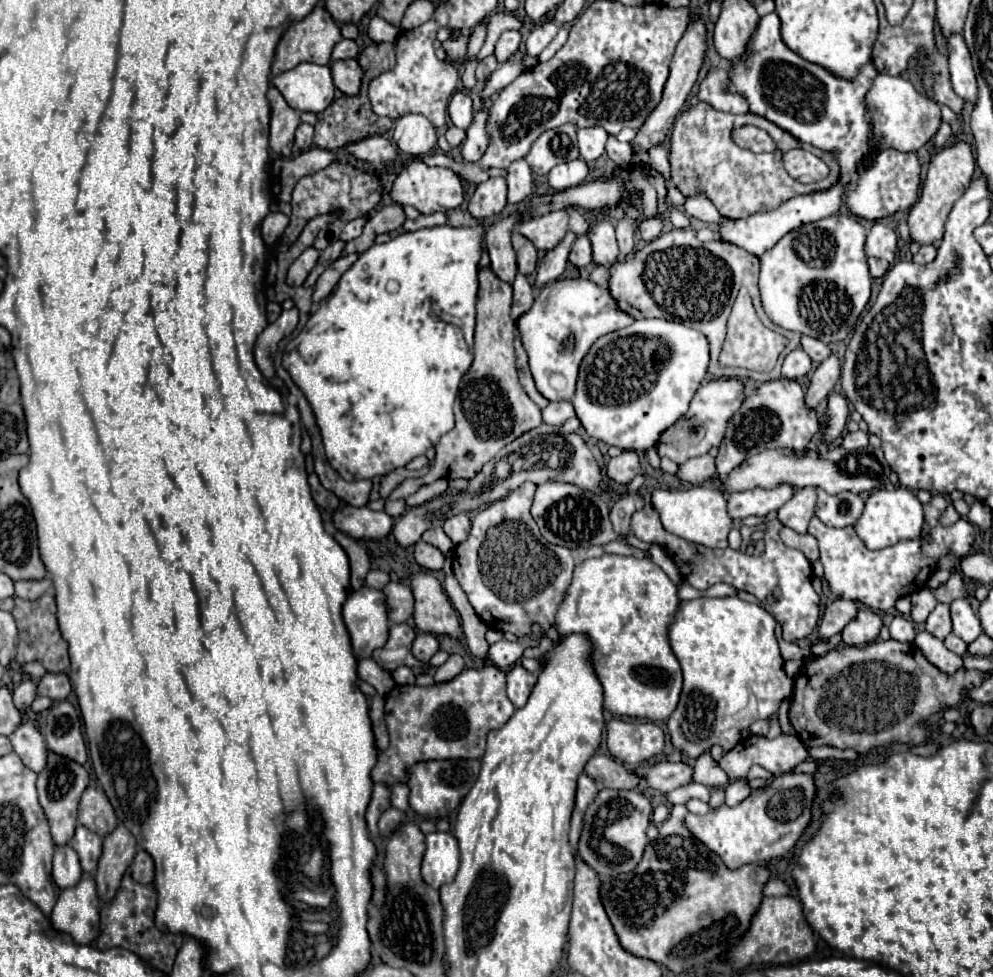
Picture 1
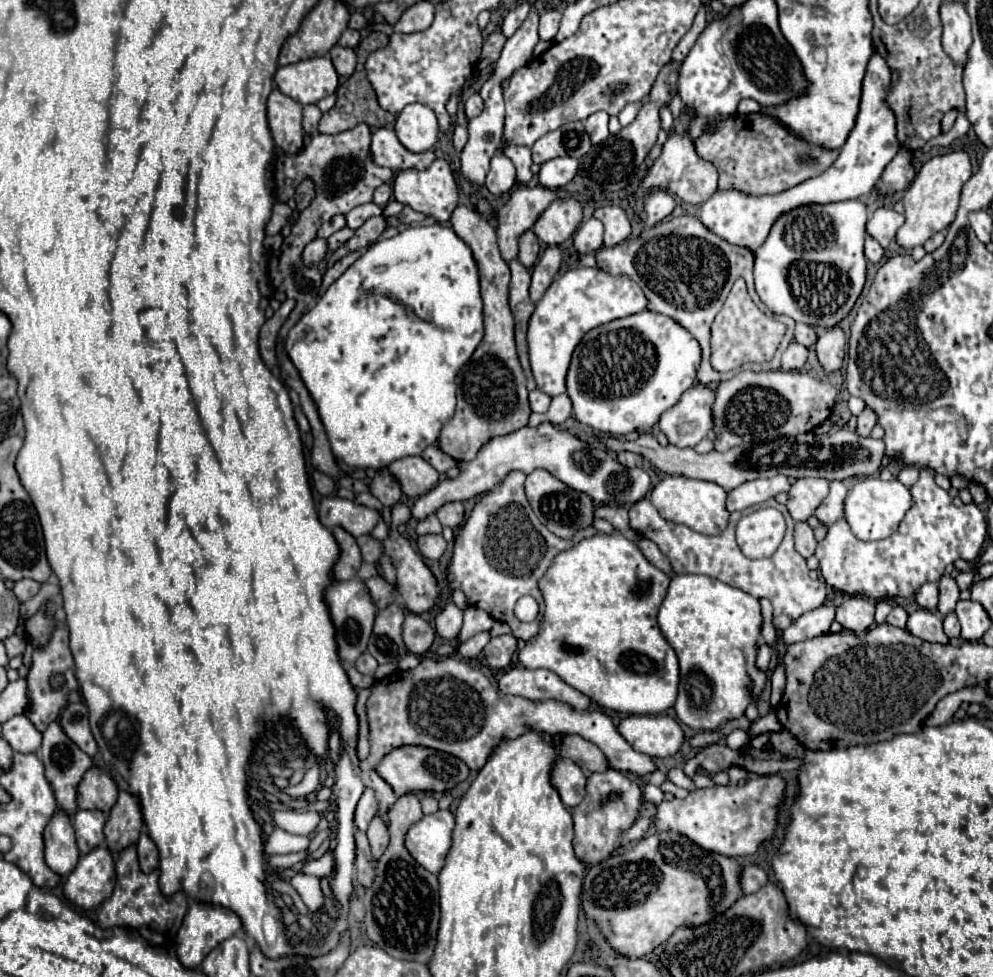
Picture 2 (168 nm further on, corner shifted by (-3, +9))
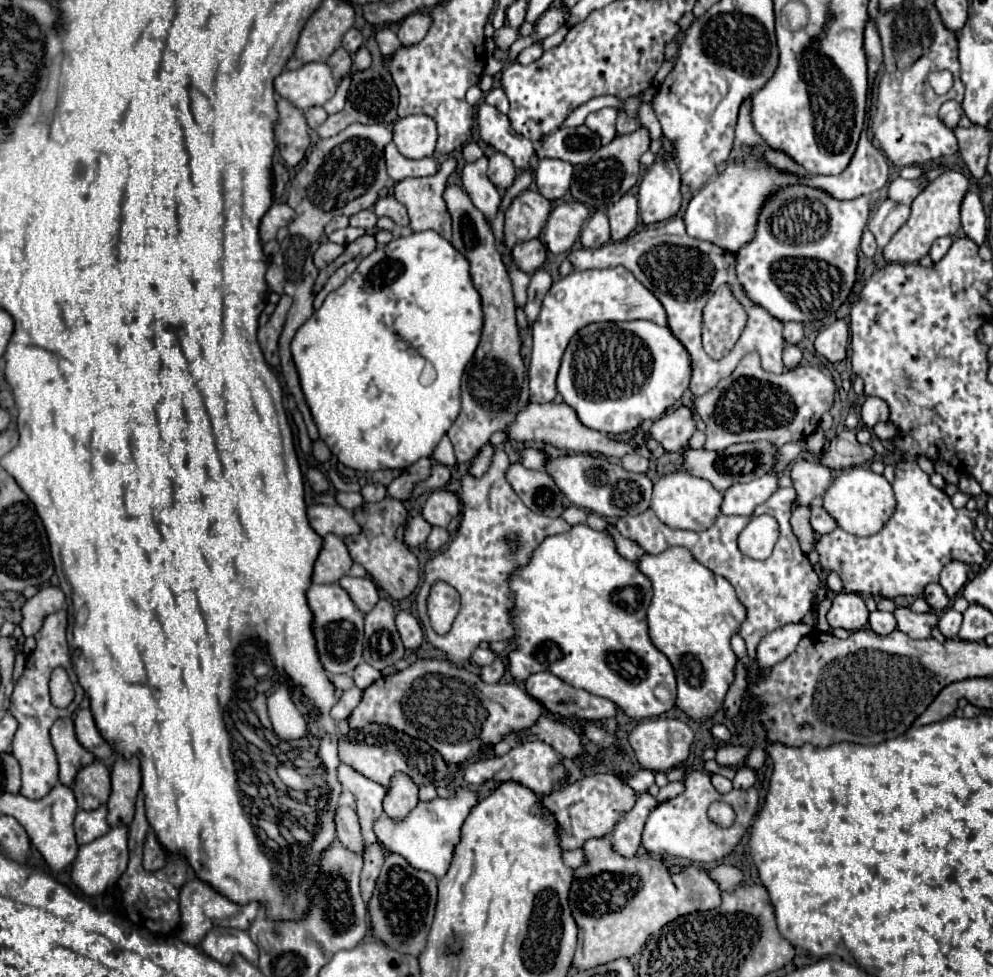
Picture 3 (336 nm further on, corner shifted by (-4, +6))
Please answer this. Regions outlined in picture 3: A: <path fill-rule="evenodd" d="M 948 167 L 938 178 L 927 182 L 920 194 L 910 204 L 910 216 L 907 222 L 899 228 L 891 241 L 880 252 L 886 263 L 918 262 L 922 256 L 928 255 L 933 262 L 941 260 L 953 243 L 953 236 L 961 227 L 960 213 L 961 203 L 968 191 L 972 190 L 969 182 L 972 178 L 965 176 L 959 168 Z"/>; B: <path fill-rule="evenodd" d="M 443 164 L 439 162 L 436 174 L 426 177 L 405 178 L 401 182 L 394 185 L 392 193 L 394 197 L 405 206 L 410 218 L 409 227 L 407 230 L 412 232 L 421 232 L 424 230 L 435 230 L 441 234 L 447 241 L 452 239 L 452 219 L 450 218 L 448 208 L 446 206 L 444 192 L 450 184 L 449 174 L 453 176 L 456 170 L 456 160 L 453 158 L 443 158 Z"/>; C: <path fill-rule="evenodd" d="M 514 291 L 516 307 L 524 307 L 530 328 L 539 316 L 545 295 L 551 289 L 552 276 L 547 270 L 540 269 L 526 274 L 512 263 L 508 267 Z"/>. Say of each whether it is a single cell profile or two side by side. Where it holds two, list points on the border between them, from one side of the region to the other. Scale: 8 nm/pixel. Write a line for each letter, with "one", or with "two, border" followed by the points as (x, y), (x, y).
A: two, border (951, 237), (949, 235), (939, 237), (930, 246), (928, 254)
B: one
C: two, border (530, 275), (525, 288), (524, 306)

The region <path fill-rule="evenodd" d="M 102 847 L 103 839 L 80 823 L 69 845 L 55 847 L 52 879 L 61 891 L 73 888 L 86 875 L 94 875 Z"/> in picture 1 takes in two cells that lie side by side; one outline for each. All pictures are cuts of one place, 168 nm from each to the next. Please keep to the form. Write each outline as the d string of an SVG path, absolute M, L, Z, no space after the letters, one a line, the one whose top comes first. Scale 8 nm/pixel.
M78 823L75 835L73 835L69 845L77 852L84 875L93 876L98 868L98 862L102 853L103 839L96 836L95 832L91 832L91 830Z
M71 845L56 846L52 859L52 879L60 890L73 888L84 876L77 852Z

